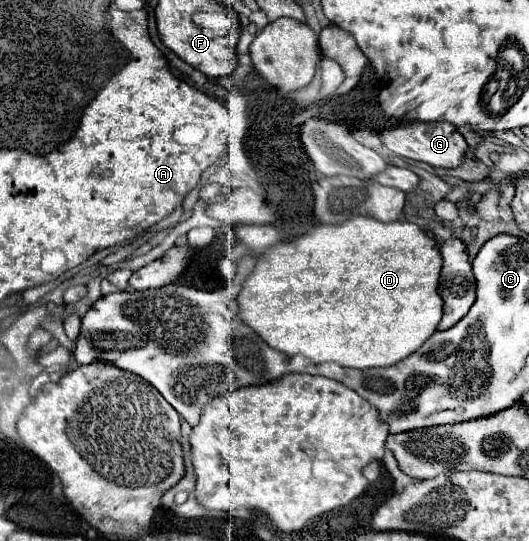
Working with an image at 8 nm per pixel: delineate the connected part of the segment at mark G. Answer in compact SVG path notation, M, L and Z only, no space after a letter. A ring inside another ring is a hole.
M401 122L399 126L383 130L379 134L379 138L393 154L425 162L433 168L457 168L465 156L465 150L467 150L465 138L457 132L457 128L453 124L447 124L447 122L429 122L429 124Z

